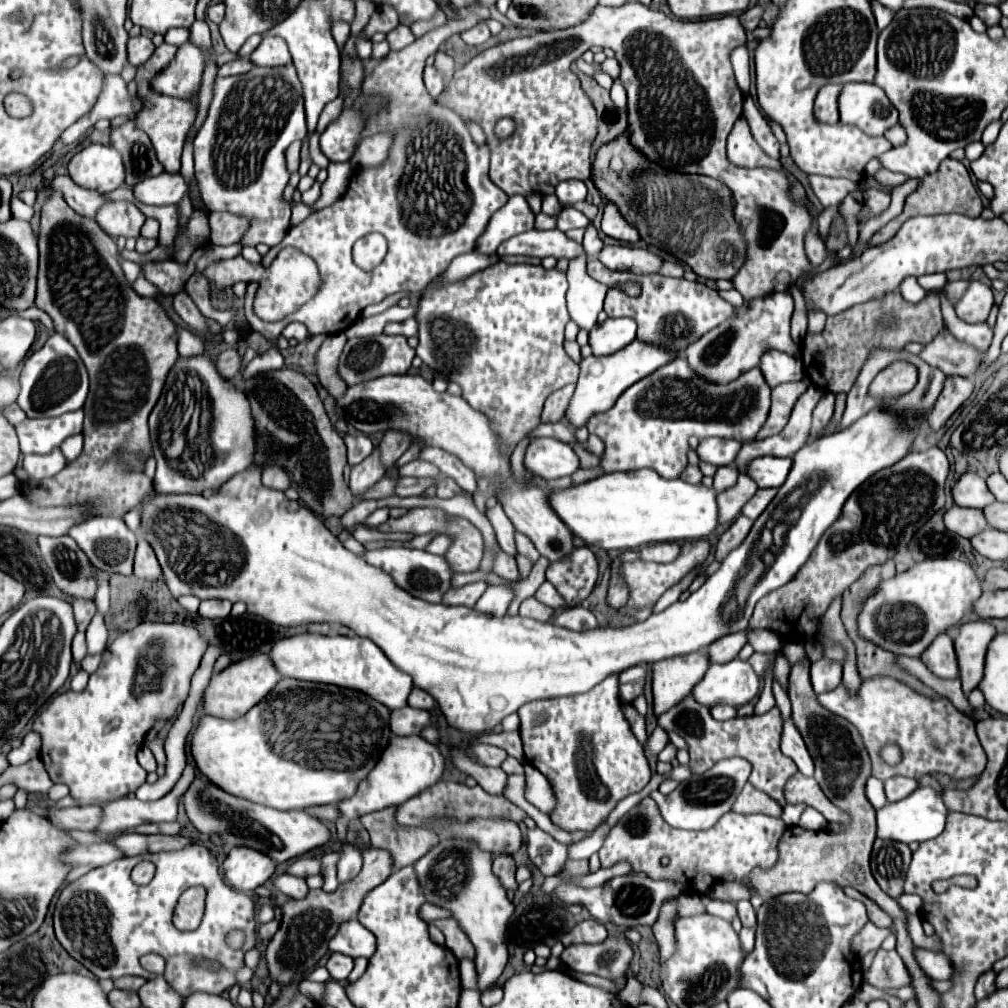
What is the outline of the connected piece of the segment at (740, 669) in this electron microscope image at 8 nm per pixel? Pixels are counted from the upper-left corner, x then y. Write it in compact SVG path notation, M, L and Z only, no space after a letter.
M735 658L729 664L711 664L705 678L693 688L693 696L709 708L715 704L741 706L738 717L746 717L754 714L754 705L747 702L759 694L759 686L761 680L751 664Z

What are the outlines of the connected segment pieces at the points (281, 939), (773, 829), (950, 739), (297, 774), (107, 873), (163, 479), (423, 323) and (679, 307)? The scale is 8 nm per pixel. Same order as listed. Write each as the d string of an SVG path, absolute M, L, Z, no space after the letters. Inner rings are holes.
M369 848L369 850L363 850L361 872L353 880L339 884L335 892L309 890L309 894L303 900L287 900L281 906L281 912L283 912L281 926L265 950L269 978L273 982L279 982L281 986L287 986L293 980L303 978L303 974L309 974L315 968L315 962L319 962L327 954L329 942L337 934L339 926L357 916L367 892L383 884L391 872L393 872L393 866L391 866L389 852Z
M645 798L607 832L599 858L603 868L609 868L619 860L629 860L633 864L633 872L645 872L649 878L669 878L681 882L685 884L687 894L703 896L729 872L735 876L735 880L741 880L757 866L771 868L777 862L777 842L785 828L787 826L781 818L771 818L767 814L727 812L709 830L677 830L661 818L653 798ZM663 856L669 858L667 866L661 864Z
M827 658L811 664L811 684L815 694L819 694L817 700L821 706L857 726L865 748L869 750L871 774L879 780L887 780L895 774L919 778L921 774L929 772L943 772L953 778L967 778L973 774L981 774L985 768L987 760L975 734L975 722L969 716L961 714L947 698L929 700L913 692L909 686L885 676L865 680L859 694L851 696L843 686L839 686L841 664ZM887 742L895 742L903 754L901 762L893 768L879 760L879 748Z
M283 678L281 684L273 690L273 694L265 696L259 704L255 704L247 714L243 714L241 718L235 720L223 720L223 718L215 718L215 716L201 716L199 726L193 730L193 740L191 740L191 752L193 758L199 766L199 770L211 780L215 782L219 788L227 790L233 796L241 796L245 800L257 802L257 804L265 804L269 808L277 808L277 810L297 810L297 808L309 808L309 806L325 806L325 804L339 804L345 798L351 798L357 792L359 782L375 768L375 764L379 762L381 754L385 752L385 748L389 746L389 738L391 738L391 730L389 730L389 718L391 718L391 710L387 706L383 706L381 702L369 698L363 692L357 690L349 690L349 688L339 688L339 686L329 686L329 684L317 684L317 682L303 682L303 680L293 680L293 678Z
M189 844L181 850L143 854L133 858L119 858L105 866L93 868L79 880L67 884L53 912L55 936L61 946L79 960L97 978L117 980L121 976L141 976L153 980L155 974L141 968L139 958L143 954L159 954L165 958L165 980L181 996L195 992L223 994L235 984L235 970L243 966L243 956L255 946L255 904L253 900L233 890L219 874L215 856L203 844ZM141 860L151 860L157 866L155 878L147 886L137 886L131 880L131 868ZM189 886L207 888L207 910L203 924L193 932L181 932L173 926L171 916L179 896ZM241 930L245 944L241 950L233 950L227 944L227 934ZM207 958L223 964L223 972L197 970L193 960Z
M193 356L193 358L179 358L181 362L177 362L177 366L173 366L173 370L167 376L163 394L159 398L159 402L155 404L151 416L149 416L149 430L151 430L151 444L153 444L153 456L157 458L157 472L155 472L155 492L157 494L203 494L205 490L213 488L213 486L221 486L223 482L227 482L231 476L235 476L237 472L243 472L253 458L253 418L251 418L251 410L249 410L249 400L243 392L235 390L231 382L225 382L217 370L215 364L207 358L207 356Z
M493 264L469 278L435 290L427 286L419 300L419 346L417 356L447 380L463 388L463 398L493 420L493 428L503 438L503 444L517 446L531 430L541 424L545 398L577 378L579 366L563 350L563 332L569 322L565 292L569 284L565 272L531 264Z
M599 260L587 262L587 274L601 284L607 284L607 298L605 298L605 312L609 318L629 316L637 322L637 338L661 346L669 346L675 350L685 350L691 342L701 338L705 332L717 326L717 322L725 322L733 314L733 306L725 302L715 288L699 282L699 280L685 280L685 278L665 278L659 274L633 274L633 272L613 272L605 268ZM623 280L637 280L643 288L639 298L629 298L621 290L613 288L615 282Z

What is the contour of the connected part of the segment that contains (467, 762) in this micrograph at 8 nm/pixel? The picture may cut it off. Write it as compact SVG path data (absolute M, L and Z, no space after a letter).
M453 750L453 764L465 774L473 776L477 784L489 794L503 794L507 788L507 776L501 768L487 768L471 760L463 750Z

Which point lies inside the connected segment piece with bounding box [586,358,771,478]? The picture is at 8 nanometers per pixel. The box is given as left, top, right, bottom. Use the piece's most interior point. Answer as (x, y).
(643, 430)

